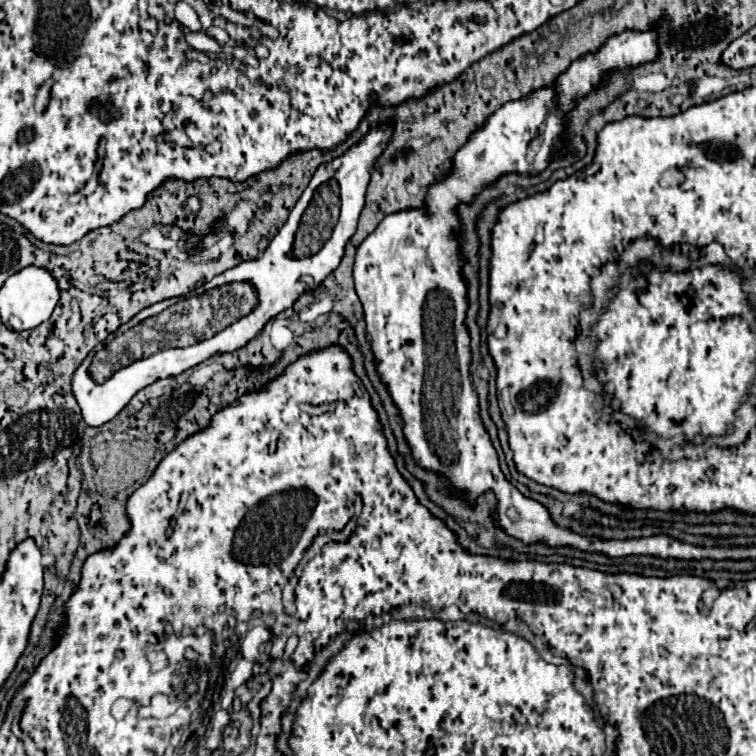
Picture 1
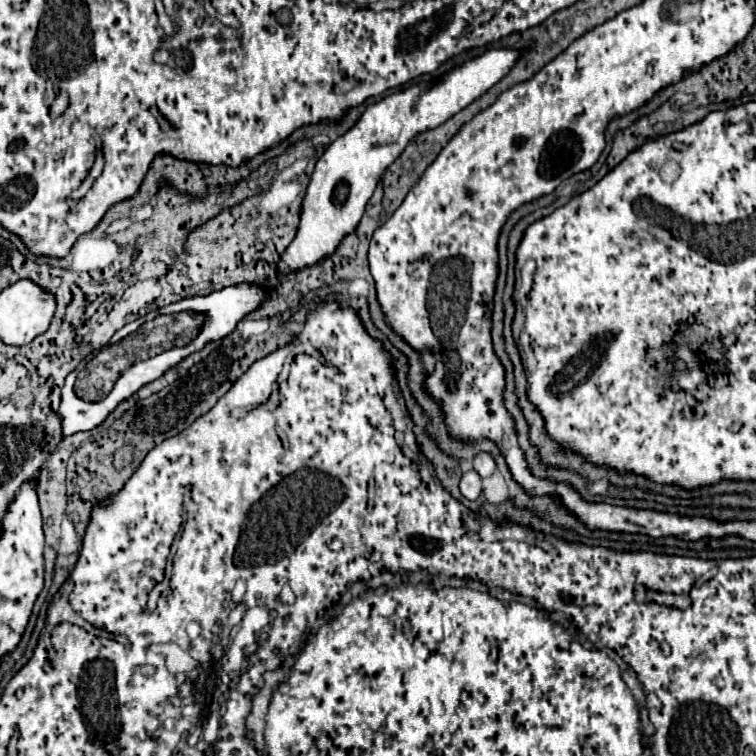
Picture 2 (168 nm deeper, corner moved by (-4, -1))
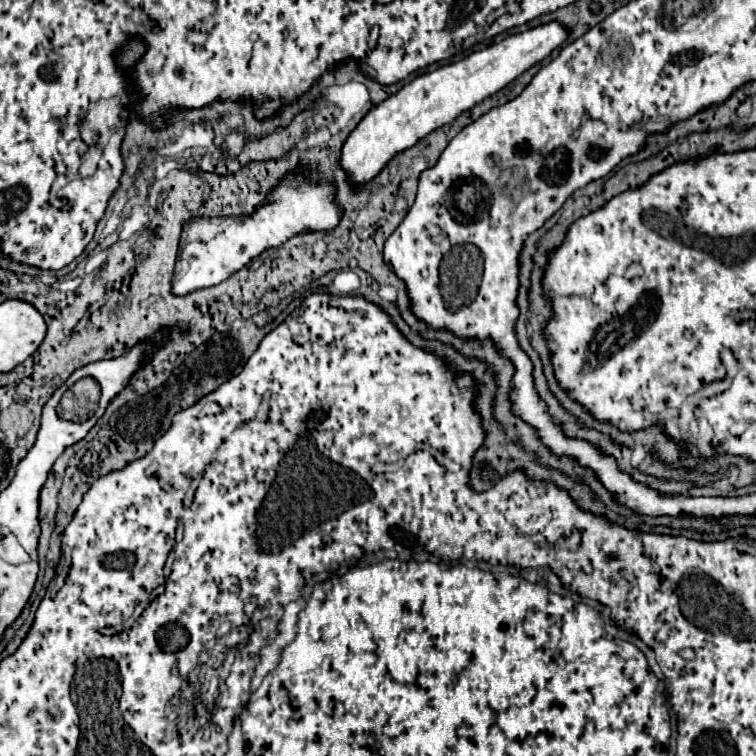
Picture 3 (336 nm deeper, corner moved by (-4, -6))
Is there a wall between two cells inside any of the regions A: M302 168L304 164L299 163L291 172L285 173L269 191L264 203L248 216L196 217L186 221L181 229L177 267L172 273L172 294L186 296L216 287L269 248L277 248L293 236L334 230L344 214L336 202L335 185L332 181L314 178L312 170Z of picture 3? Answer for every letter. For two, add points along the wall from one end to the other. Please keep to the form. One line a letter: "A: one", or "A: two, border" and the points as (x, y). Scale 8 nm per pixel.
A: one

